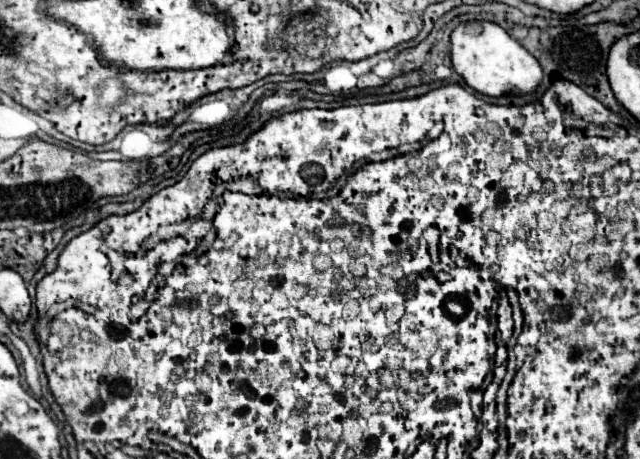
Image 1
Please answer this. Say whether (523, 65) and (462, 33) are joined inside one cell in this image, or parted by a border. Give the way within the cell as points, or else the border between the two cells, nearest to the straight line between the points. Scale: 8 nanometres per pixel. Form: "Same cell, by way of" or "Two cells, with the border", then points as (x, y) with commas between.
Same cell, by way of (496, 46)

